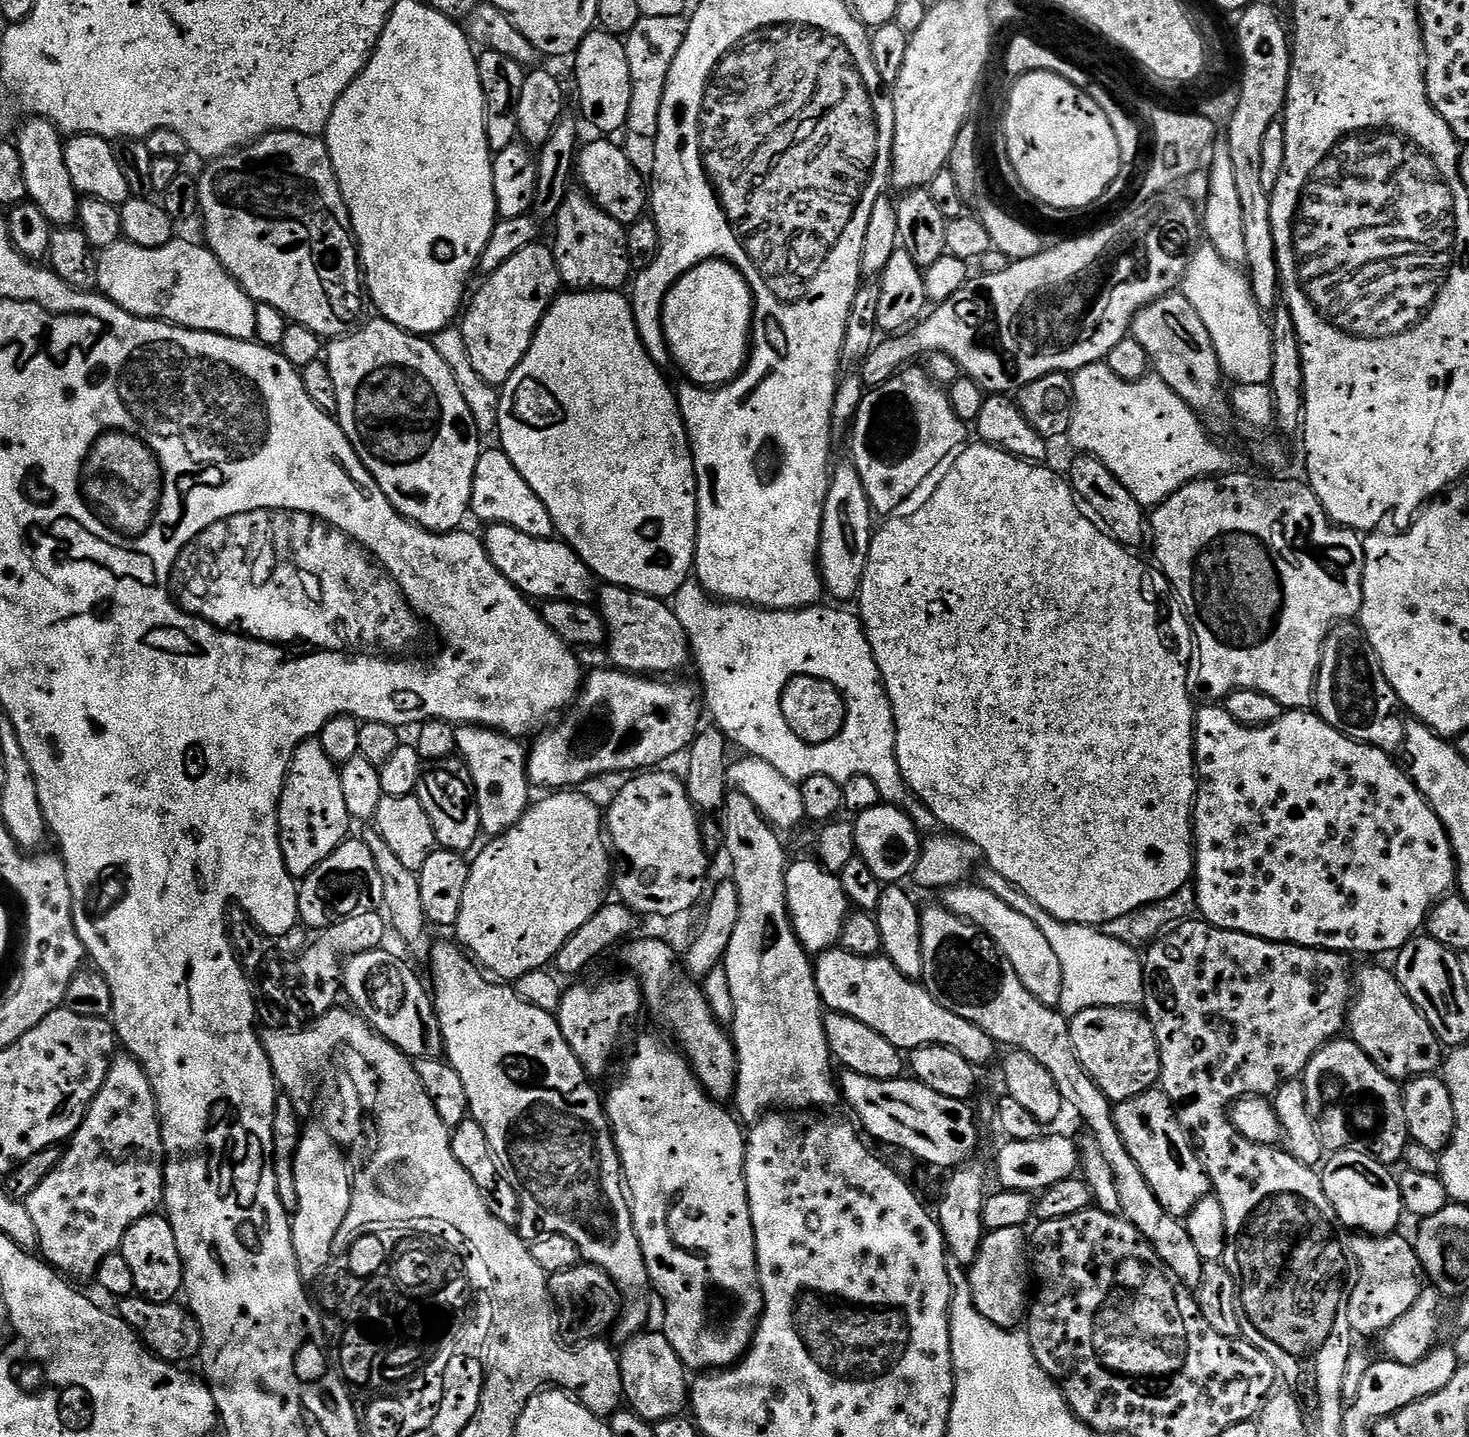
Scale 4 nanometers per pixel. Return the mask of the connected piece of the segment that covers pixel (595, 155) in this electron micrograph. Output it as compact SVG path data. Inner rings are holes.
M596 138L600 140L592 140L588 145L585 143L578 152L578 180L582 185L583 191L591 195L596 205L606 214L610 214L610 218L614 218L618 223L625 226L631 226L645 215L646 209L650 204L650 192L646 187L646 176L639 172L632 165L632 160L619 148L616 144L611 144L611 139Z

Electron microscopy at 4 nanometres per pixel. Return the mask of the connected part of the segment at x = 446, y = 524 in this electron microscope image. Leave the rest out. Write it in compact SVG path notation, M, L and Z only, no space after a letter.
M383 318L369 319L367 323L356 329L349 336L333 339L326 348L326 363L330 370L330 378L334 378L334 394L338 394L338 410L336 416L340 429L346 434L348 441L354 446L358 458L366 466L366 470L378 482L382 494L406 517L413 520L418 527L428 532L454 532L461 527L464 519L469 519L472 506L472 487L474 486L474 470L478 466L478 458L482 451L481 433L476 431L474 414L470 414L470 406L454 378L454 370L446 366L446 358L438 354L435 343L431 339L415 336L396 324Z

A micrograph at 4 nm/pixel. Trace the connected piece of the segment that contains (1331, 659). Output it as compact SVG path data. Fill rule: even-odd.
M1352 622L1336 625L1324 639L1320 669L1316 675L1315 711L1342 735L1396 754L1404 746L1406 720L1400 717L1402 705L1382 674L1380 663L1364 637L1364 629Z

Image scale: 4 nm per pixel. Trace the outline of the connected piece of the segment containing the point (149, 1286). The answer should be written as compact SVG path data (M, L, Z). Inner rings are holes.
M167 1215L143 1216L141 1220L134 1222L130 1226L130 1230L126 1230L118 1254L122 1258L126 1258L126 1263L130 1266L130 1274L134 1276L136 1292L143 1296L144 1299L163 1300L165 1302L172 1302L177 1299L176 1291L179 1293L184 1287L184 1268L180 1264L180 1255L174 1242L174 1230L170 1226Z

